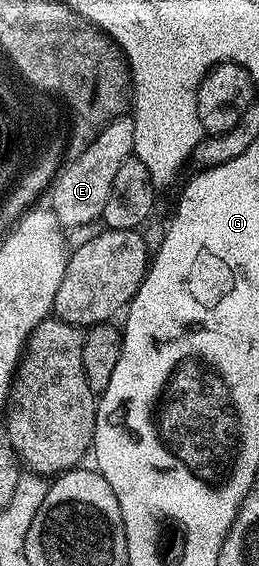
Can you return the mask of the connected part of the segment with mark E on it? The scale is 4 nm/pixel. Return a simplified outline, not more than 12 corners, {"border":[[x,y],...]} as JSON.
{"border":[[132,119],[112,120],[51,185],[62,228],[101,220],[133,155]]}

